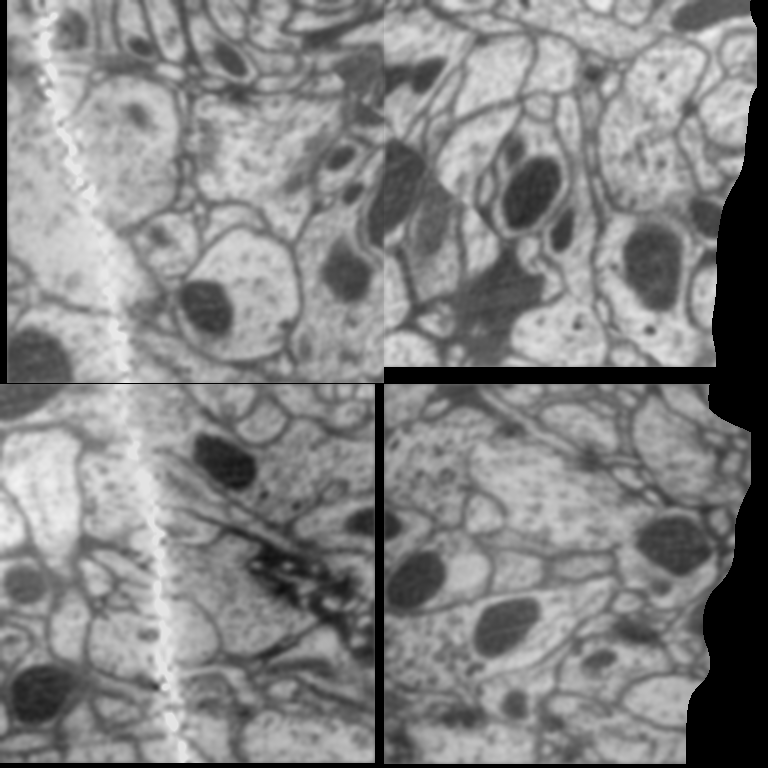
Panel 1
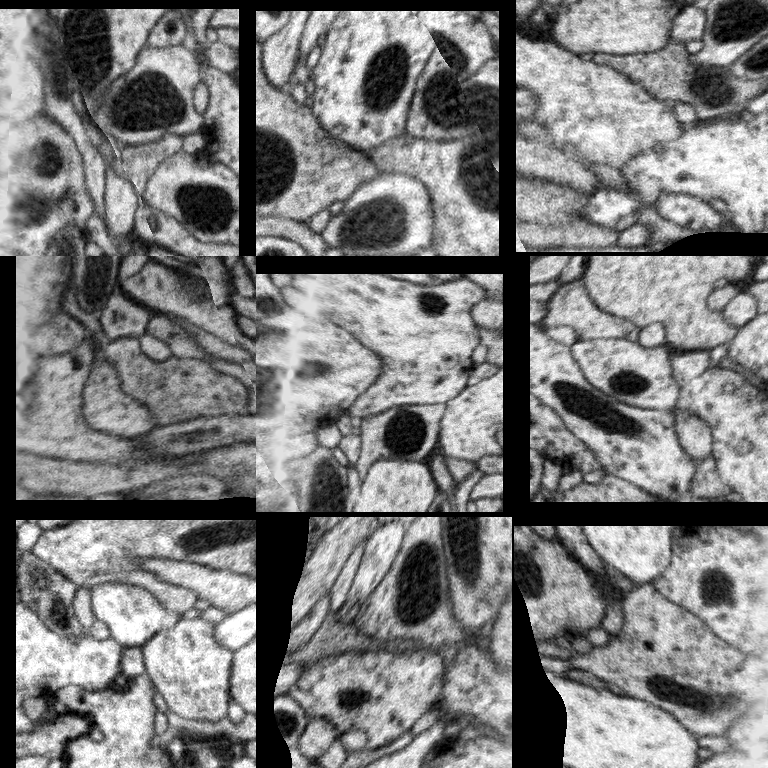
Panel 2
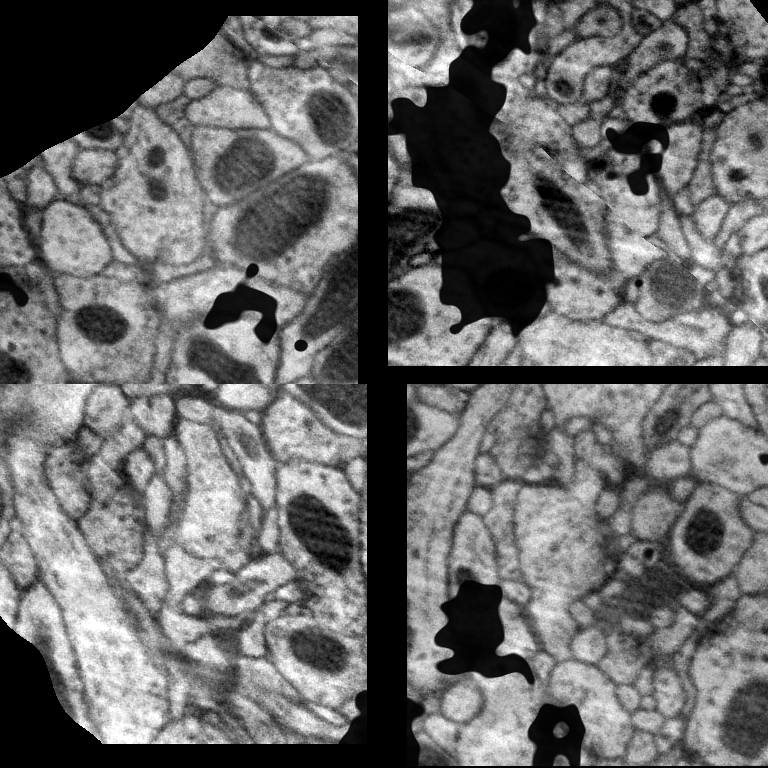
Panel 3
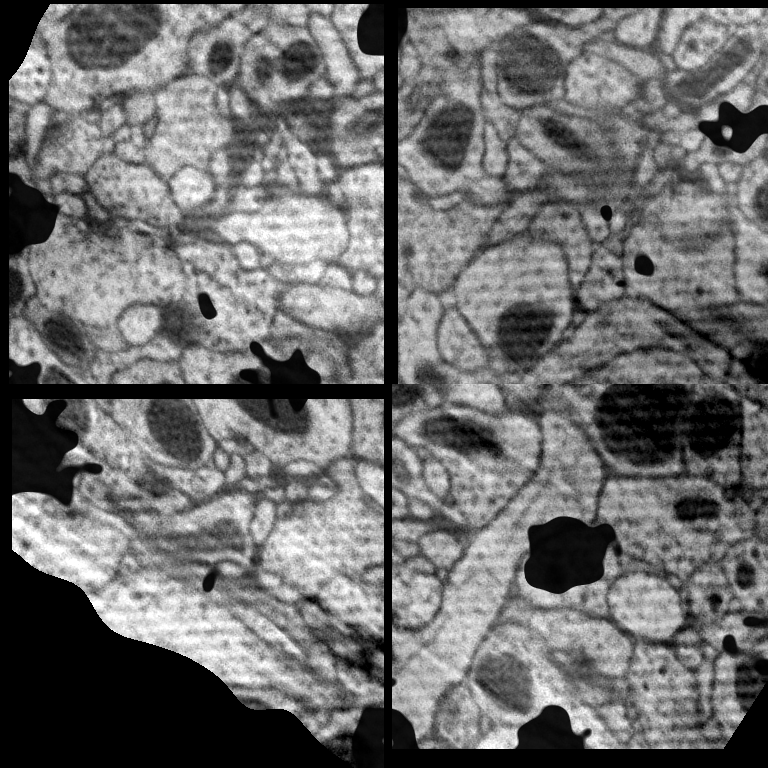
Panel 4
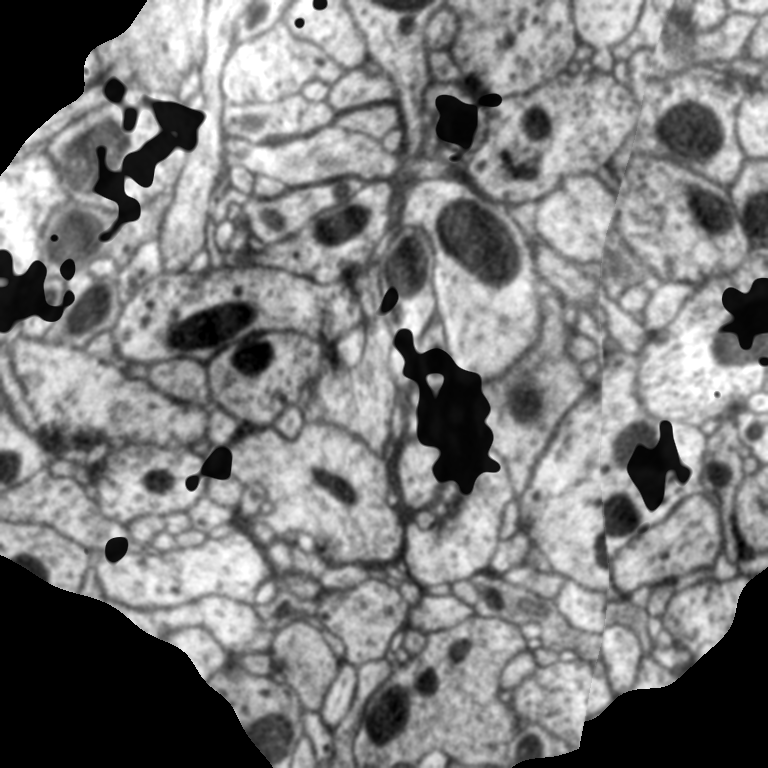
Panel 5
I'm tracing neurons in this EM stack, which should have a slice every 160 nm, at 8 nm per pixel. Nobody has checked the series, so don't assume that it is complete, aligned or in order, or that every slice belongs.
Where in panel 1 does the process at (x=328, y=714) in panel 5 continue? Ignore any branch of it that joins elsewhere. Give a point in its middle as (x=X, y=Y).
(x=463, y=158)

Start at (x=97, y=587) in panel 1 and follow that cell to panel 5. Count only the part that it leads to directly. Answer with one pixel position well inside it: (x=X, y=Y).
(x=354, y=90)

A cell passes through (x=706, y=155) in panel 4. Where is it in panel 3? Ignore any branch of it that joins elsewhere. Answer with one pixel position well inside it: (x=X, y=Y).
(x=568, y=68)

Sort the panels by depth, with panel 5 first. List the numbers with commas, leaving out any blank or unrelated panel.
5, 2, 3, 4, 1

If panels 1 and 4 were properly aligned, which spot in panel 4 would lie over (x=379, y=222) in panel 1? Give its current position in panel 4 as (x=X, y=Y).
(x=457, y=157)

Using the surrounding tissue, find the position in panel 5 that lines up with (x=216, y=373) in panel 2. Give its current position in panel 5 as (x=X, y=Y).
(x=260, y=93)

